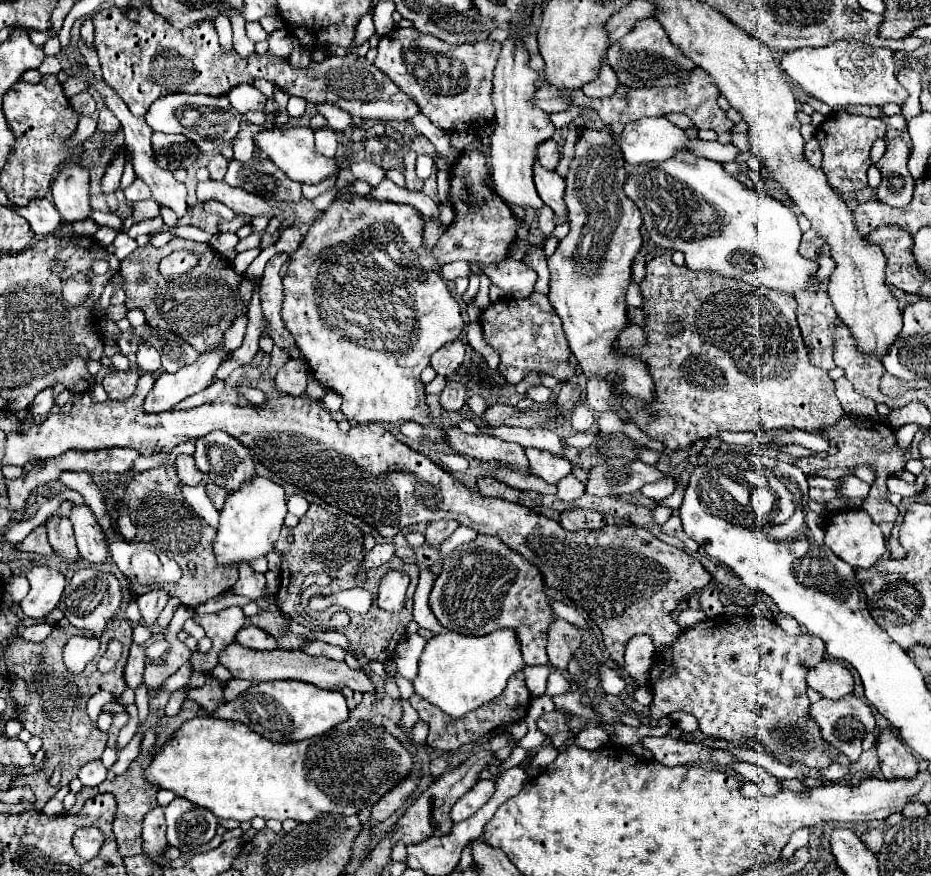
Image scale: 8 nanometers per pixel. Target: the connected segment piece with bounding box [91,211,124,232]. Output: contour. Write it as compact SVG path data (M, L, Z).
M93 211L91 217L97 224L110 226L118 232L121 230L124 223L124 219L115 213L105 214L99 211Z

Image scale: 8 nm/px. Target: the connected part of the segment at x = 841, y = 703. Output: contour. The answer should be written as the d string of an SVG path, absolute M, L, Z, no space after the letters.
M849 694L849 696L843 696L839 700L827 700L827 698L821 698L817 702L813 702L809 706L809 714L813 716L813 720L819 724L819 730L821 730L821 738L835 746L837 750L841 750L849 762L857 762L859 756L861 756L861 742L865 738L865 734L873 732L875 730L875 718L873 718L873 712L871 708L859 700L857 696Z

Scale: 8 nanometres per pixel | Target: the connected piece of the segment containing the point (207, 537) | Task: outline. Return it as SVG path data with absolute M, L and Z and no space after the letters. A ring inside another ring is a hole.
M159 466L135 474L135 478L131 480L131 484L123 494L123 504L129 506L129 512L139 528L135 542L147 542L153 544L155 548L161 548L169 558L175 558L175 562L183 568L183 572L187 572L179 582L167 584L167 594L179 598L183 606L195 608L207 602L209 598L215 598L221 592L233 588L233 584L237 582L237 572L235 568L223 568L217 564L213 554L215 528L211 528L201 516L197 516L193 508L183 500L179 484L181 482L177 478L175 466ZM189 560L195 564L195 576L187 568Z

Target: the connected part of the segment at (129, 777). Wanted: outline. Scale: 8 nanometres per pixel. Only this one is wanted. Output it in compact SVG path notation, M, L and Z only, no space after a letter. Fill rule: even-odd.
M141 752L133 762L131 762L131 766L129 766L129 770L125 770L121 776L115 776L115 780L109 780L109 782L103 782L99 787L87 787L87 788L97 788L99 792L111 792L111 794L115 794L115 798L117 798L117 816L115 816L115 820L113 820L113 834L115 834L115 842L117 842L117 848L119 848L119 852L123 854L123 856L135 856L135 854L141 854L141 824L143 824L143 816L151 810L151 808L155 808L155 806L159 806L159 802L157 802L157 792L159 792L159 788L157 786L153 786L151 782L147 782L145 780L145 776L143 776L143 772L145 772L145 768L147 768L147 764L151 762L151 754L149 752Z

